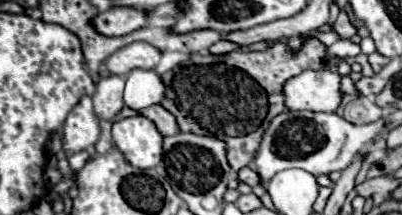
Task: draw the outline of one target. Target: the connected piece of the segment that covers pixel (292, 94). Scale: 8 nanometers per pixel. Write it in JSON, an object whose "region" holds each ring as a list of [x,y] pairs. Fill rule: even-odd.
{"region":[[[304,70],[284,84],[282,94],[288,110],[336,112],[342,100],[340,78],[330,70]]]}

